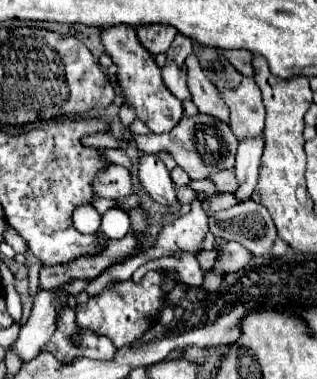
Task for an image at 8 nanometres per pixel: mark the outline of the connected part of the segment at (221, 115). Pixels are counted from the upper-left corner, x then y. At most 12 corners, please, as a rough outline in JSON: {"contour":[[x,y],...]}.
{"contour":[[186,58],[188,90],[202,114],[228,122],[228,106],[198,58]]}

